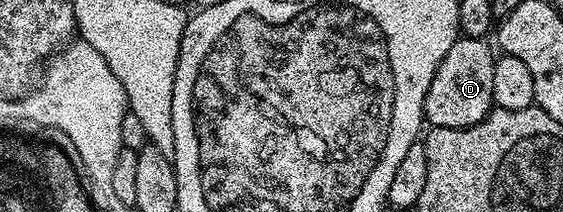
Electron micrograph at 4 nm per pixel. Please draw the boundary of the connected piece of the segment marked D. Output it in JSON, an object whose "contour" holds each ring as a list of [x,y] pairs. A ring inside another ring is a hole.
{"contour":[[[460,37],[456,39],[455,44],[453,45],[453,49],[449,49],[449,53],[445,53],[445,57],[441,61],[441,65],[437,65],[437,73],[433,73],[433,81],[429,81],[429,93],[425,93],[425,105],[423,106],[423,118],[424,120],[426,120],[428,124],[430,124],[431,127],[444,127],[445,129],[465,129],[469,125],[477,125],[478,123],[480,123],[480,121],[482,121],[483,118],[485,118],[487,114],[490,113],[491,108],[496,106],[494,101],[494,95],[493,95],[493,73],[494,73],[494,65],[496,62],[497,55],[496,52],[493,50],[493,47],[492,47],[493,52],[491,52],[491,47],[489,44],[490,42],[488,42],[487,39],[469,39],[466,37]]]}

